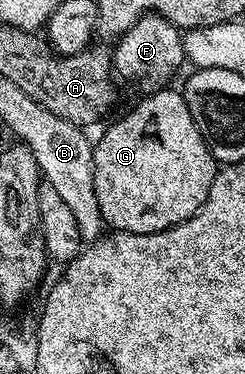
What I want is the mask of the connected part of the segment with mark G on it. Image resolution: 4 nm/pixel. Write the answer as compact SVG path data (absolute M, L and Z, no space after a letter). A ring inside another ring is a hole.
M157 89L142 101L138 107L133 107L118 123L113 123L101 135L101 140L96 140L93 149L93 172L95 173L95 197L99 201L99 211L105 219L106 224L114 232L126 231L127 233L135 233L136 235L146 235L147 233L155 233L156 231L166 231L168 227L179 225L183 221L187 221L196 211L203 205L203 201L207 201L207 193L211 193L211 185L215 181L219 170L219 164L214 159L213 154L209 152L209 143L206 136L202 135L201 130L195 125L195 121L191 117L191 109L187 109L184 94L180 90L169 91L170 89Z

